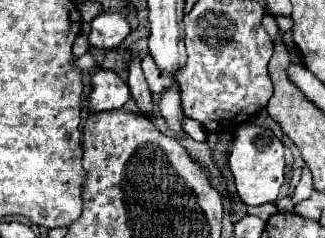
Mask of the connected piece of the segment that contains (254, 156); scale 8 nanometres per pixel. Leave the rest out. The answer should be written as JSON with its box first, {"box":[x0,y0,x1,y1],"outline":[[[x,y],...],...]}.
{"box":[228,125,284,205],"outline":[[[242,125],[236,131],[236,141],[228,165],[236,181],[236,191],[244,203],[262,205],[274,203],[278,199],[280,187],[284,183],[284,145],[278,137],[272,135],[270,129],[262,129],[258,125]]]}

